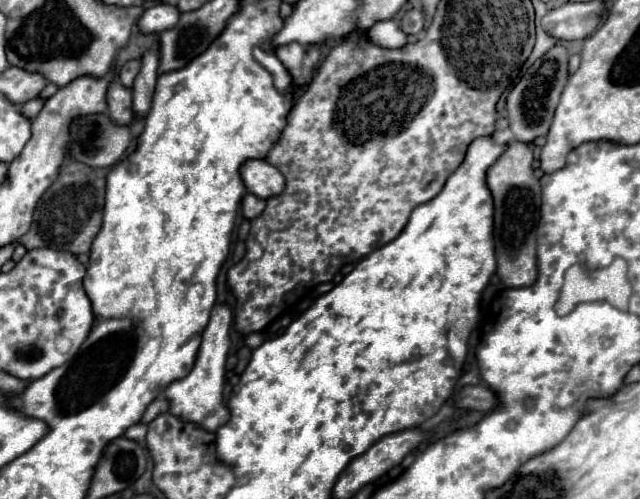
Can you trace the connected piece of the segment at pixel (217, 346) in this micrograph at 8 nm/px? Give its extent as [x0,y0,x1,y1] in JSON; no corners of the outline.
[165,304,233,432]

